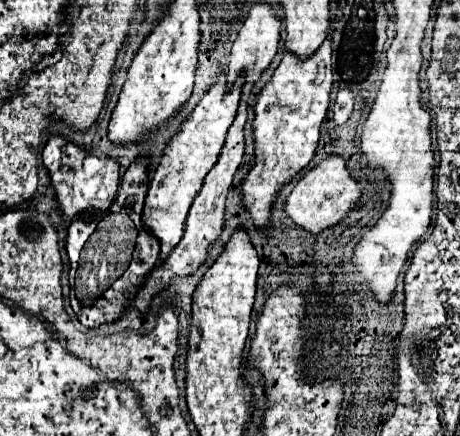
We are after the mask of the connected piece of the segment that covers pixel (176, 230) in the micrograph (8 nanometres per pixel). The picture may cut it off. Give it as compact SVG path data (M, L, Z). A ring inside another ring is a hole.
M220 72L214 84L202 94L200 102L194 106L190 116L180 124L180 130L170 138L164 148L162 160L154 172L150 182L150 190L144 204L144 226L160 240L160 256L162 260L172 252L172 248L180 242L184 234L184 220L192 200L196 198L204 176L216 164L218 154L222 150L226 132L236 116L240 90L242 90L242 74L238 74L232 88L226 86L226 72Z

